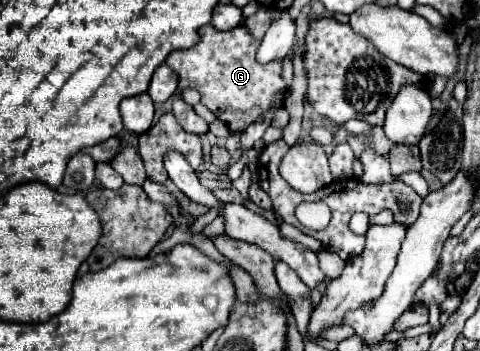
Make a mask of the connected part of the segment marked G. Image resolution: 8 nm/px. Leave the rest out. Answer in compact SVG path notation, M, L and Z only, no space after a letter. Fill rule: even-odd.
M206 24L200 30L200 42L186 50L174 50L166 64L178 72L180 90L196 88L202 96L202 104L228 126L230 134L240 134L274 104L280 104L282 92L286 92L282 80L282 58L260 64L256 60L258 46L260 40L254 38L246 26L220 32L212 24Z

